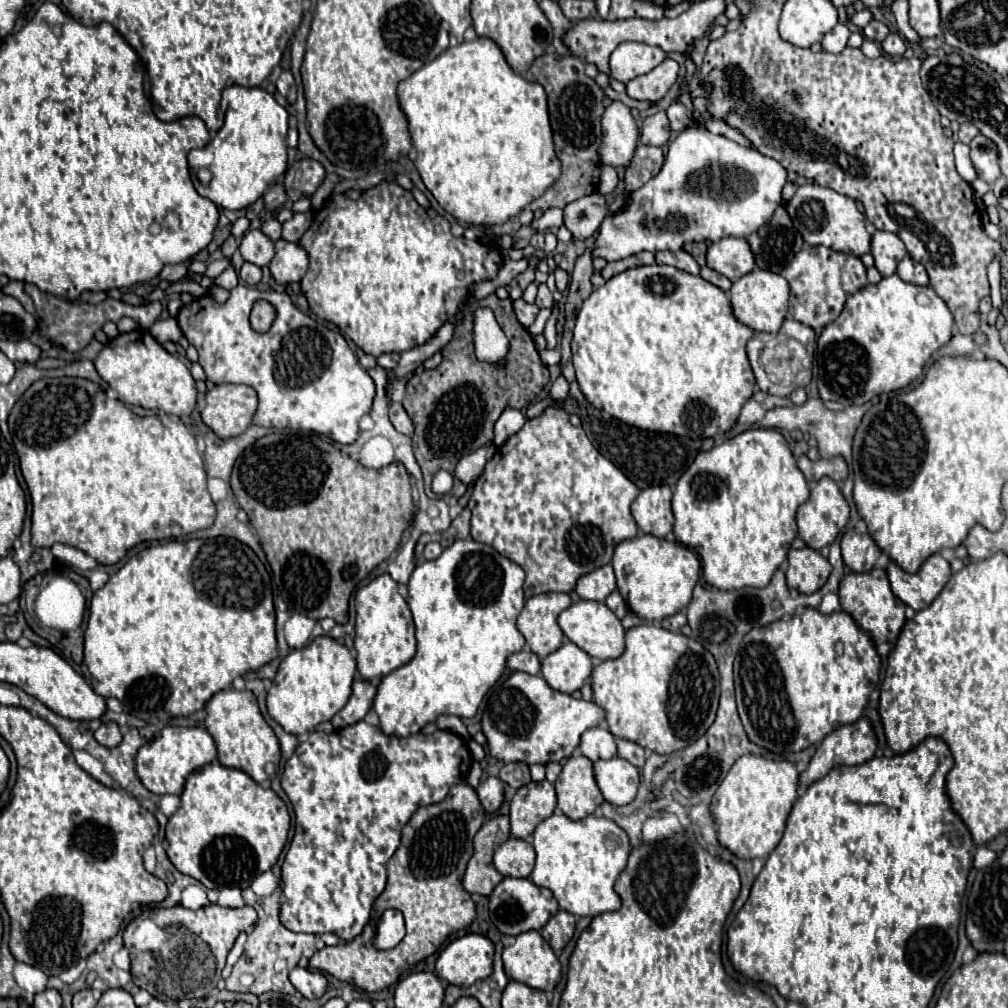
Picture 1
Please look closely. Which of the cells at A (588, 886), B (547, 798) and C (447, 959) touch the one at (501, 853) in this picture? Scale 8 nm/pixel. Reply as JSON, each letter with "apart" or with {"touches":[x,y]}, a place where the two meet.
{"A":{"touches":[535,857]},"B":{"touches":[520,837]},"C":"apart"}

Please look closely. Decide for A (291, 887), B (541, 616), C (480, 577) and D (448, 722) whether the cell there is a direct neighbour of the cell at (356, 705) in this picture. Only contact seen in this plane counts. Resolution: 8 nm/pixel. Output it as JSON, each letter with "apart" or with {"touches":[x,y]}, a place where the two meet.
{"A":{"touches":[348,725]},"B":"apart","C":{"touches":[375,695]},"D":"apart"}

